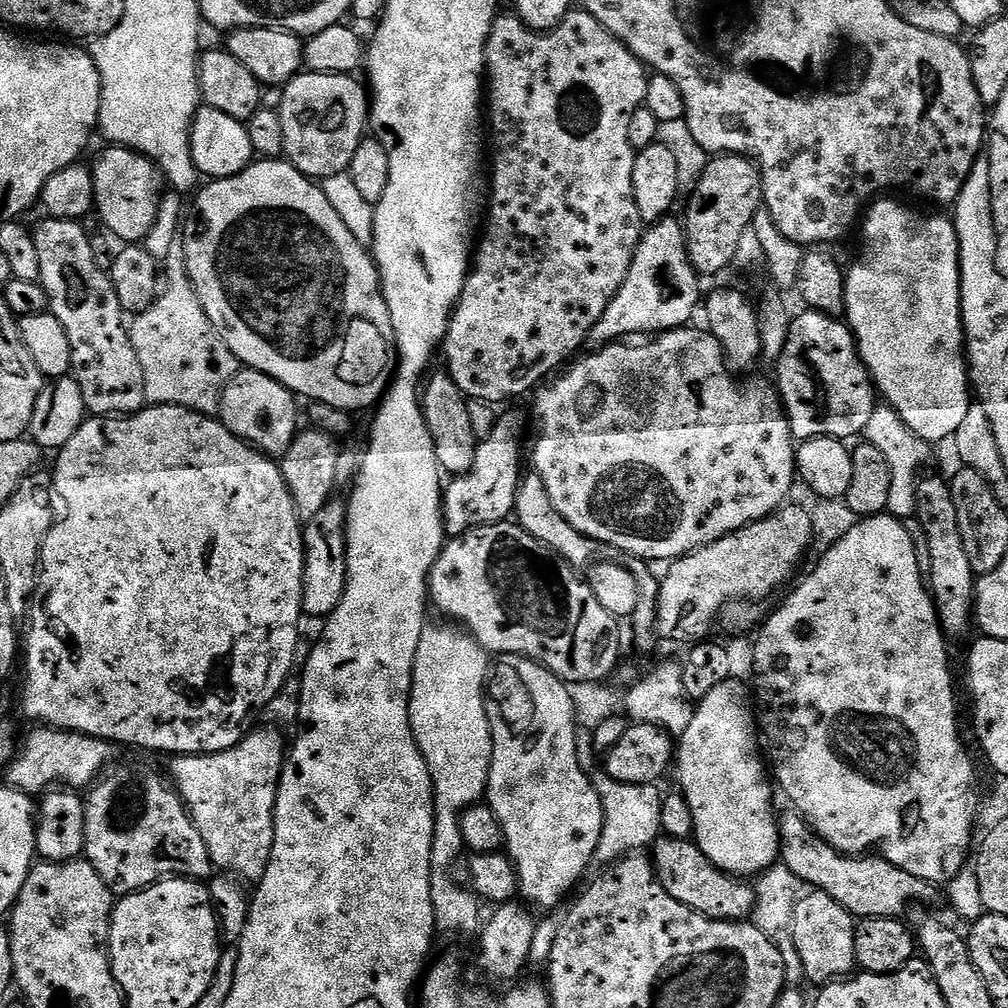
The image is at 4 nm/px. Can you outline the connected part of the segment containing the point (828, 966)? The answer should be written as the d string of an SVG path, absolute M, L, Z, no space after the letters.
M812 890L801 895L794 910L792 937L798 950L798 958L802 958L802 970L809 981L813 980L816 986L823 986L833 980L847 977L856 968L856 926L857 921L853 916L842 906L838 906L838 902L830 898L830 894Z

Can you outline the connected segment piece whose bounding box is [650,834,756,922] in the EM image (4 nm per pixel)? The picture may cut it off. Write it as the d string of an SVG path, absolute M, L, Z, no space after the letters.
M661 835L650 849L650 859L656 865L656 876L670 898L690 906L698 914L711 920L747 921L756 905L756 889L747 879L731 876L729 872L718 870L706 854L691 839L676 839Z

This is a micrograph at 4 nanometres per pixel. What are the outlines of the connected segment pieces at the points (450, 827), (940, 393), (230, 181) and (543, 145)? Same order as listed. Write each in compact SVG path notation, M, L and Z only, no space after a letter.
M440 622L444 624L436 624L425 627L422 638L418 642L418 654L414 662L414 670L412 671L412 697L410 698L410 706L408 707L408 717L412 723L412 733L418 742L418 746L422 750L422 754L428 763L428 769L432 775L432 795L436 798L436 821L434 822L434 842L432 843L432 897L434 898L434 914L436 915L436 926L441 933L444 932L448 936L472 936L475 937L482 927L482 915L480 916L480 907L482 901L471 887L455 884L452 876L448 871L456 864L460 852L465 851L464 839L462 838L462 830L460 829L460 817L464 812L471 808L473 804L479 804L485 799L488 791L488 775L492 769L492 731L490 730L490 722L488 721L488 710L486 707L486 681L490 676L490 656L485 652L483 646L468 635L467 631L461 630L459 627L453 626L448 622Z
M896 198L877 199L863 213L864 245L860 248L860 257L853 262L852 269L850 267L847 269L844 277L846 323L856 337L856 350L860 353L860 360L868 367L868 372L872 375L872 383L882 397L883 403L889 404L902 418L902 422L906 422L906 426L910 426L910 430L918 434L918 438L936 446L939 445L939 440L951 441L955 437L958 425L966 418L966 410L974 404L974 396L970 391L970 373L966 363L964 318L960 314L960 239L956 233L955 223L949 217L947 220L944 216L931 216L928 212L907 208L902 201L892 199Z
M257 159L246 170L230 178L205 183L193 196L196 197L192 200L192 209L189 212L187 209L186 219L182 224L186 270L192 289L198 294L216 333L223 338L226 346L230 346L241 365L269 375L297 397L305 396L308 402L325 404L347 414L354 414L359 408L371 409L383 397L394 375L394 337L390 310L386 306L384 287L380 284L380 269L376 266L373 253L365 244L358 242L354 234L350 234L350 230L342 223L342 218L338 218L334 206L330 206L319 183L303 176L287 159Z
M583 10L570 11L556 28L550 29L548 32L535 32L534 29L528 29L515 14L509 14L509 16L504 16L504 14L497 15L495 22L492 24L488 41L486 42L484 66L486 69L486 124L487 127L488 124L492 127L492 136L490 132L490 203L486 208L486 220L488 216L488 225L486 225L485 228L483 225L482 235L479 237L478 243L475 245L474 263L471 265L468 277L464 283L464 289L456 303L456 309L452 311L452 317L448 323L448 333L444 335L442 356L444 352L445 358L448 359L448 365L446 365L448 375L451 376L454 383L456 383L458 390L468 397L469 401L479 402L489 406L497 406L496 404L504 404L507 400L514 399L515 396L524 396L528 391L531 393L537 385L541 382L547 381L549 377L561 367L561 365L565 362L571 361L573 357L581 351L581 349L579 350L580 347L585 347L588 335L592 333L594 322L598 322L598 318L602 318L602 313L606 311L606 306L610 306L614 294L618 294L618 290L622 286L622 282L630 270L630 262L634 262L636 247L638 246L638 242L642 235L642 221L638 214L638 206L634 202L634 162L636 161L637 150L632 148L630 142L630 120L634 117L635 112L638 111L648 99L648 81L650 76L646 71L646 66L629 50L627 46L623 44L622 41L619 40L617 36L610 34L610 30L606 30L606 26L602 26L602 22L598 22L591 14L589 14L589 12Z

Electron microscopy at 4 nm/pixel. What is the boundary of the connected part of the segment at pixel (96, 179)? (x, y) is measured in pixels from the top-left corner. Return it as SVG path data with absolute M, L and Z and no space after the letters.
M119 146L105 147L105 152L96 160L96 165L91 165L94 186L95 215L100 215L100 220L117 236L124 240L125 245L136 246L147 241L150 230L156 221L157 210L162 199L161 193L156 193L156 176L158 180L158 169L151 160L141 156L140 153L132 151L131 148Z

